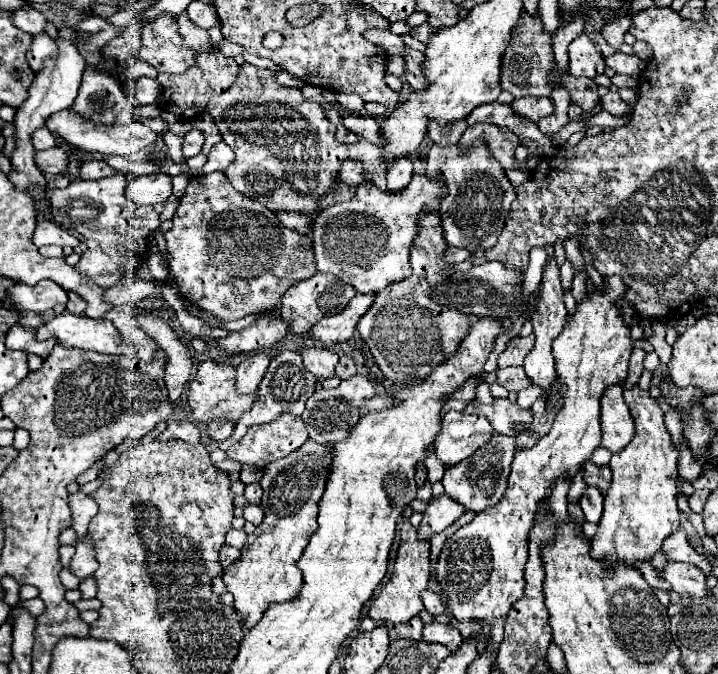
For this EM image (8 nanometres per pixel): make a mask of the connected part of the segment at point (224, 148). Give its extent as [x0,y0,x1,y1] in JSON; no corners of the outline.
[204,142,234,174]

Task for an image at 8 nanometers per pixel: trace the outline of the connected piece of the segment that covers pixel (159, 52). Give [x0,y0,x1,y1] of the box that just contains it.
[138,14,196,74]

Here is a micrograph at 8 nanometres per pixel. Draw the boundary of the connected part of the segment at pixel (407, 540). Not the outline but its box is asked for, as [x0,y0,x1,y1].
[368,518,430,624]

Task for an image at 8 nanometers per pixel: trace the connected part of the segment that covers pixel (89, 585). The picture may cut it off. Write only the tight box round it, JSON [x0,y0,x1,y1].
[79,576,97,599]

